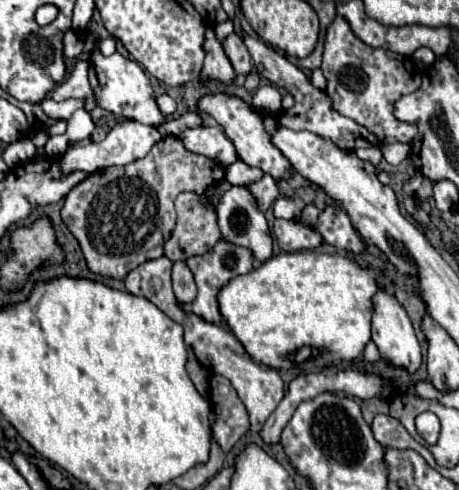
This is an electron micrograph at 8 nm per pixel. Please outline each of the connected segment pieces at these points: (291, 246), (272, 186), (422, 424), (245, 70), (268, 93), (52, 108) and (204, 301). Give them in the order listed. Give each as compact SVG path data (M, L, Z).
M282 220L274 222L274 236L282 252L298 252L298 250L314 250L322 244L322 236L304 226L300 220Z
M262 176L260 180L256 180L256 184L248 184L252 196L256 196L256 204L260 204L260 212L266 212L274 200L278 198L278 186L274 182L272 176Z
M424 412L416 418L416 430L426 440L426 444L432 446L432 444L436 444L436 436L440 434L440 422L434 414Z
M230 34L226 40L224 40L224 52L226 56L230 58L236 74L250 74L254 70L254 64L252 64L252 58L250 58L250 52L246 50L242 38L238 34Z
M268 84L268 86L260 86L256 90L254 100L252 100L252 106L254 106L254 110L258 110L264 116L268 116L268 114L270 116L278 116L282 112L280 102L282 102L282 94L278 92L276 86Z
M44 98L40 102L40 108L52 116L52 118L62 118L62 120L68 120L74 110L82 108L84 106L84 100L82 98L70 98L70 100L64 100L64 102L54 102L52 98Z
M220 240L208 254L192 256L192 258L186 260L186 264L194 274L194 280L196 280L196 286L198 286L198 298L192 304L181 304L182 309L184 312L196 312L196 316L204 316L204 320L208 320L210 324L222 326L224 318L220 316L216 296L220 294L220 288L224 288L224 284L228 284L228 280L232 280L232 276L242 276L244 272L252 272L254 258L252 258L250 250Z

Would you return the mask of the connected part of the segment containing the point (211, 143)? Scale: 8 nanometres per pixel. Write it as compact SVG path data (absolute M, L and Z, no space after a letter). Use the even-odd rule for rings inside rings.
M199 126L188 128L179 136L180 140L192 152L204 154L208 158L218 160L222 166L232 164L232 160L238 160L236 148L226 138L225 133L219 127Z

